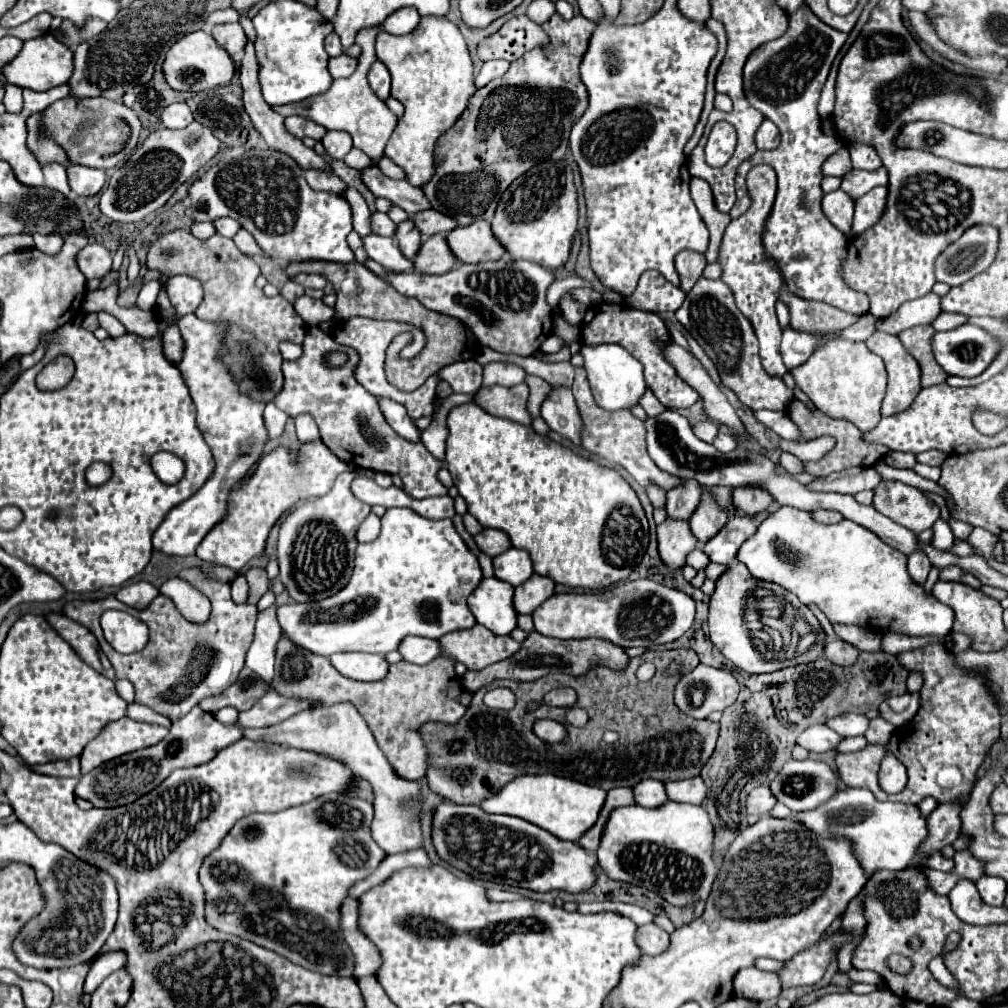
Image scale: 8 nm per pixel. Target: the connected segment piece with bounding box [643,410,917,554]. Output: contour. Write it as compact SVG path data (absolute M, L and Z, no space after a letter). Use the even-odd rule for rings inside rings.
M665 410L655 418L647 416L643 424L645 424L645 430L647 430L649 456L667 474L673 474L673 476L679 476L679 478L695 478L703 486L729 486L729 488L757 486L757 488L767 490L779 506L795 506L799 510L819 510L819 508L837 510L845 518L849 518L849 520L865 526L873 534L877 534L885 544L893 546L895 550L899 550L903 554L911 554L911 552L917 550L917 534L899 526L897 522L889 520L887 516L879 514L873 506L863 506L849 494L813 492L807 486L799 484L793 476L777 474L775 462L759 450L739 446L733 452L723 454L713 444L697 440L697 436L693 434L687 418L681 416L677 410Z

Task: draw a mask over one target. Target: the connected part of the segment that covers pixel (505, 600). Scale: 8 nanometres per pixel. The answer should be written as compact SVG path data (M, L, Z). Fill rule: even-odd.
M485 578L469 596L469 608L475 620L497 636L509 636L517 628L513 590L511 584L499 578Z

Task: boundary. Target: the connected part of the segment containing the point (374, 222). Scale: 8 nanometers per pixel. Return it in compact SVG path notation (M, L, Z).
M375 212L371 216L371 226L373 226L375 234L389 236L389 238L393 238L393 234L397 230L397 224L393 224L393 220L387 214L381 214L381 212Z

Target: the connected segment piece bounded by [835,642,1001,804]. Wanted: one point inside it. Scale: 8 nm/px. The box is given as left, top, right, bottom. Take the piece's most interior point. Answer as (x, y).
(958, 721)

